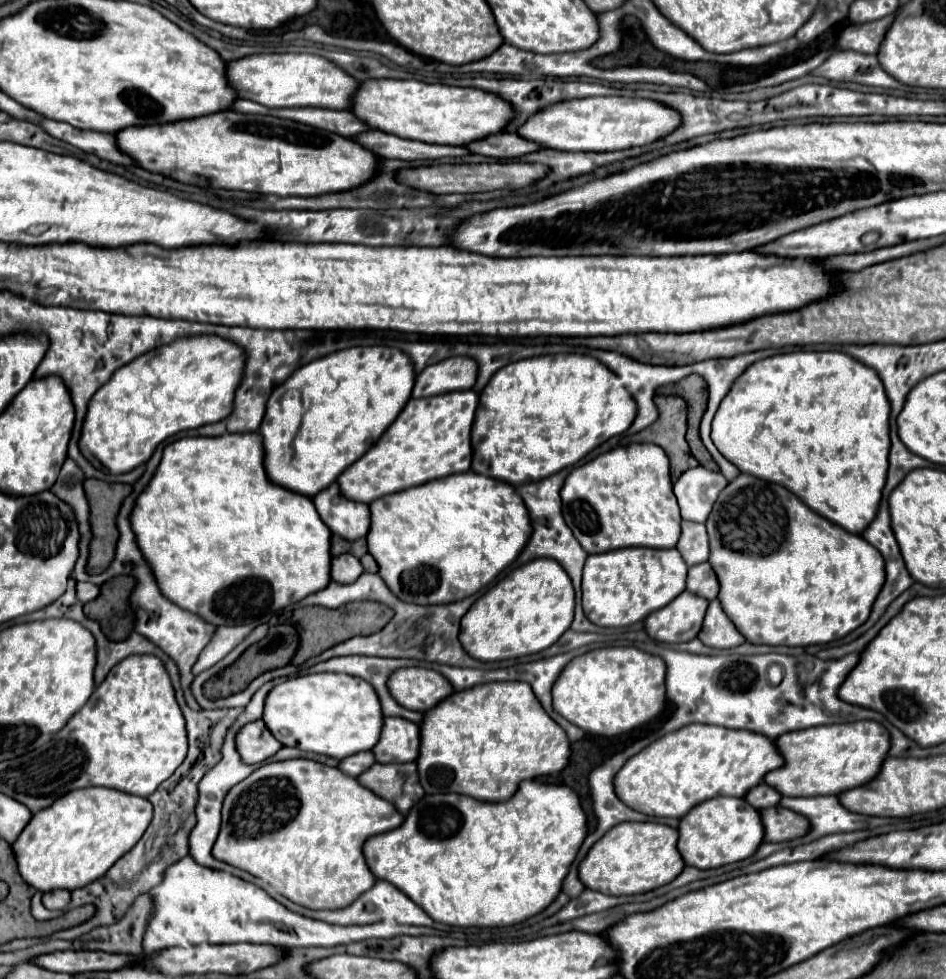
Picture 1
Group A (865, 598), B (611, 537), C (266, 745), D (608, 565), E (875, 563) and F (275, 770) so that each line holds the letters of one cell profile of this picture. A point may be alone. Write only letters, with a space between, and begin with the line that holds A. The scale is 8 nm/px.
A E
B
C
D
F

